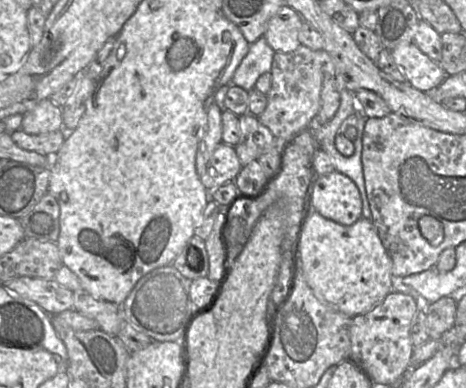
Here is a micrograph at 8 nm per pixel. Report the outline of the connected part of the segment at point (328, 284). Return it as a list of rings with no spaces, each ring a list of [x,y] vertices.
[[[309,209],[298,238],[297,258],[315,296],[349,317],[367,314],[393,292],[392,260],[370,219],[342,225]]]

